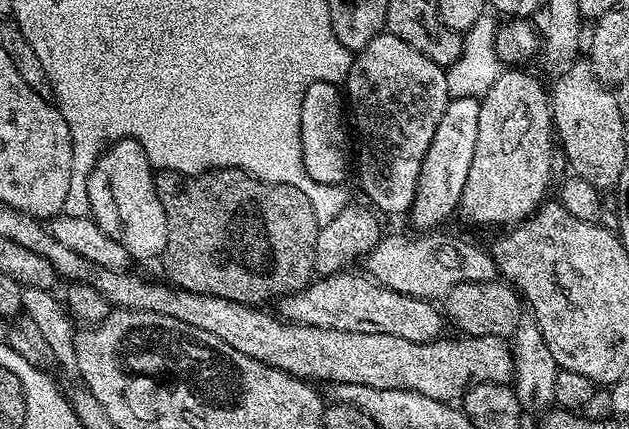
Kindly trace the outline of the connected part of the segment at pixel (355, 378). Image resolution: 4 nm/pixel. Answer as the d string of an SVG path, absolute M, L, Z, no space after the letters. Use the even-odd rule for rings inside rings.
M50 233L44 237L44 241L34 243L30 245L32 253L36 253L40 257L44 257L52 265L55 276L61 277L62 275L66 278L66 281L73 281L75 283L90 283L94 286L107 300L111 308L114 309L125 309L127 311L151 311L157 315L167 315L172 317L176 321L180 321L187 328L193 329L195 332L201 333L203 336L206 335L219 335L224 342L227 343L225 346L229 348L231 352L239 351L244 353L248 357L252 357L257 361L257 363L263 363L266 367L275 367L277 371L284 371L288 375L294 376L296 379L303 381L315 381L314 379L319 379L322 383L351 383L354 387L370 387L371 392L375 391L415 391L420 393L424 397L432 397L436 401L441 403L450 403L455 401L454 399L461 400L465 396L466 392L474 386L475 383L500 383L505 384L507 380L515 374L515 356L512 354L512 347L510 347L505 338L501 335L489 335L488 337L457 337L458 339L441 339L441 337L435 338L433 341L428 343L413 343L407 339L401 339L400 337L392 337L391 335L377 335L376 333L352 333L351 331L336 331L334 329L324 329L323 327L305 327L303 323L291 323L282 322L279 318L273 319L270 315L265 315L265 310L259 309L254 305L247 305L245 303L237 303L231 299L225 299L224 297L216 297L215 295L205 295L204 293L192 293L191 291L185 291L183 287L176 287L173 285L167 285L165 282L162 283L145 283L142 279L137 279L133 273L127 272L112 272L106 268L100 268L96 264L86 260L80 253L73 252L72 249L66 249L64 245L60 245Z

